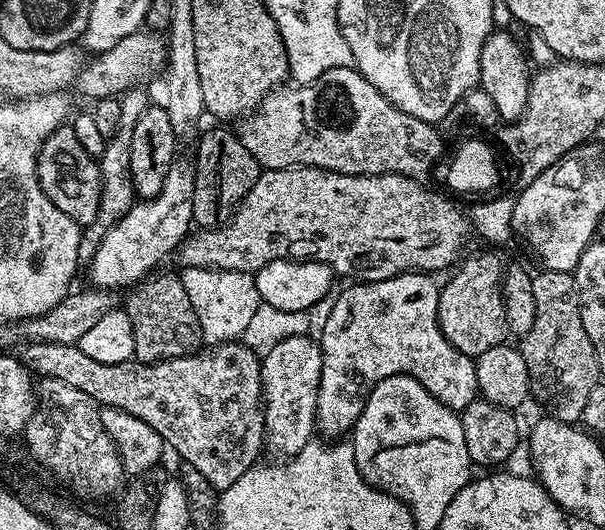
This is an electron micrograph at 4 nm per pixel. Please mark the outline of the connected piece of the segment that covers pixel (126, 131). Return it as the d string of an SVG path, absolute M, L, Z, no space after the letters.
M144 88L125 90L119 95L122 118L120 127L113 138L107 139L104 150L98 156L100 167L100 204L96 218L90 223L80 236L80 260L81 263L91 263L94 252L107 230L122 216L126 216L128 210L134 204L136 189L130 176L130 140L134 132L134 124L142 112L146 112L149 103L148 91Z

